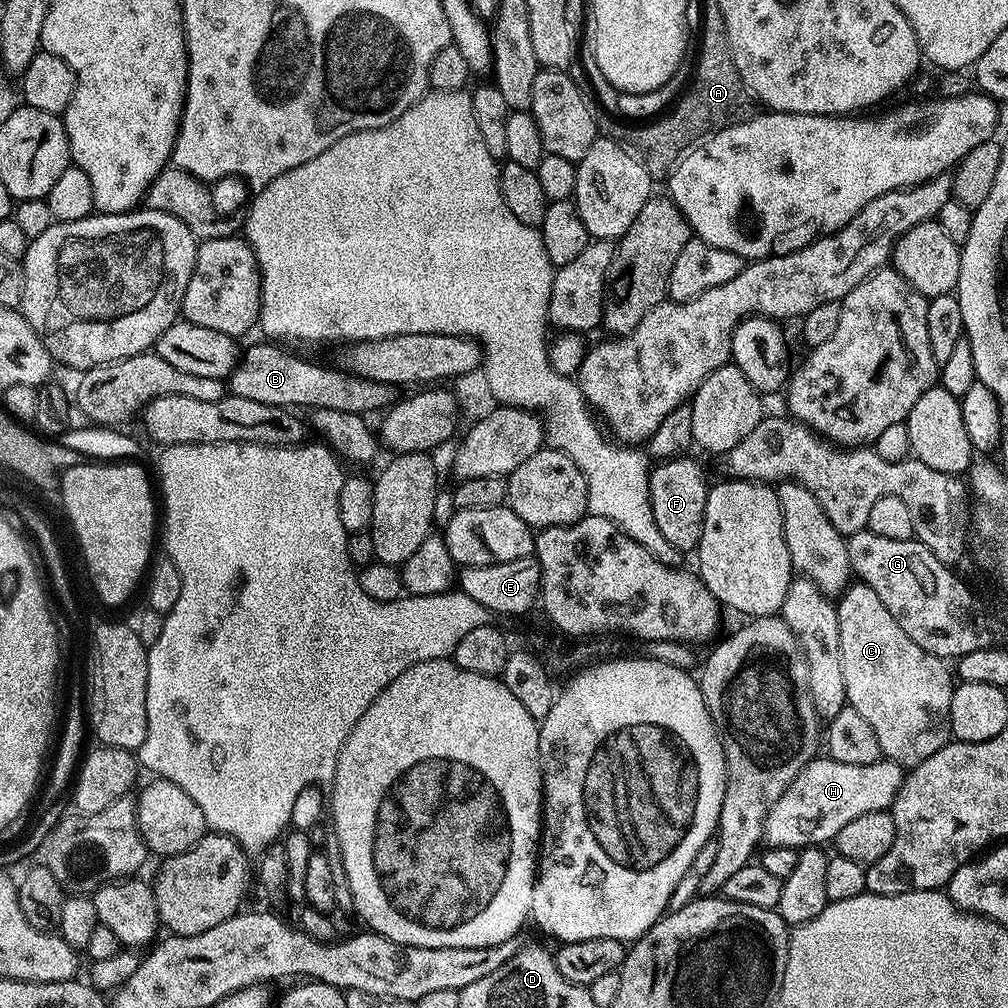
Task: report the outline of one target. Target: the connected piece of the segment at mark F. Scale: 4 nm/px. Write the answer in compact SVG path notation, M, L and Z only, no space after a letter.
M680 454L675 458L665 459L653 467L648 477L649 494L651 496L653 518L662 537L666 538L669 549L688 552L697 547L704 525L706 502L708 501L709 483L700 477L700 468L687 455Z

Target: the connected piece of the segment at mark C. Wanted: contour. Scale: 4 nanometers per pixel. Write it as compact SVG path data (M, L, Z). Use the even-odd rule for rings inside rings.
M849 583L840 599L838 639L847 707L866 718L887 759L901 766L921 764L949 743L953 673L941 657L910 639L870 586Z

